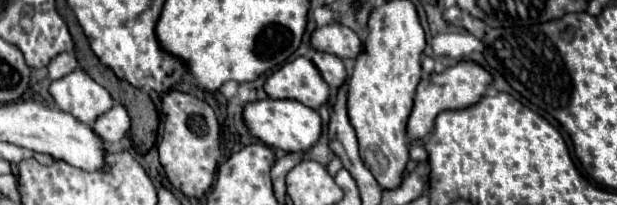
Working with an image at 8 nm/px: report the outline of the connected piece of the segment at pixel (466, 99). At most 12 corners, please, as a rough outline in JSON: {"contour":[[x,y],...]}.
{"contour":[[460,61],[420,81],[408,135],[422,139],[446,109],[476,105],[492,75]]}

